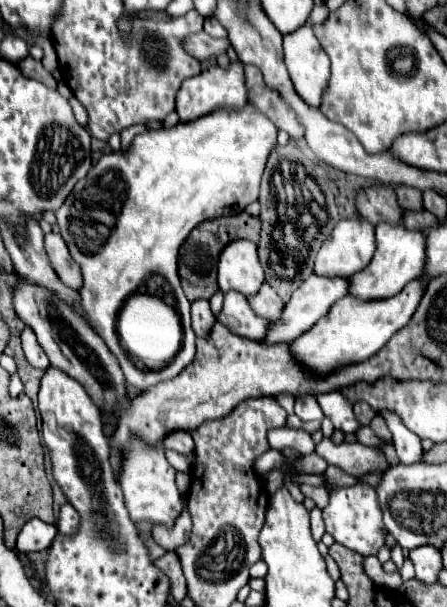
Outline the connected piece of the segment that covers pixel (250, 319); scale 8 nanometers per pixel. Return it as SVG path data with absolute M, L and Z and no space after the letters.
M239 292L225 294L219 322L225 324L233 334L253 340L263 340L267 336L267 330L271 328L271 322L267 318L257 316L247 298Z

